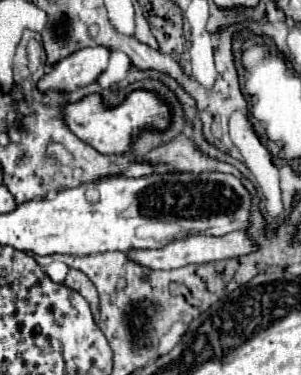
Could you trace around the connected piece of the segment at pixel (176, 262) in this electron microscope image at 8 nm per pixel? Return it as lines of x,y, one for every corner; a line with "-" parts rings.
232,231
224,237
210,237
210,235
196,235
196,237
186,237
180,241
172,241
170,245
162,249
144,249
144,251
128,251
128,257
148,269
178,269
186,265
198,265
198,263
208,263
208,261
218,261
218,259
228,259
228,257
240,257
248,255
252,251
258,251
260,245
248,235
248,231

